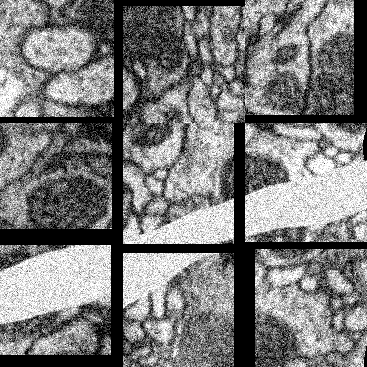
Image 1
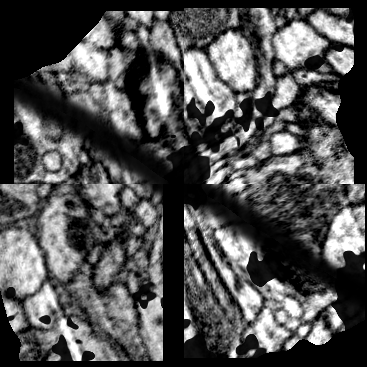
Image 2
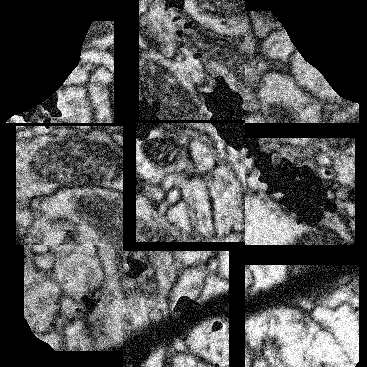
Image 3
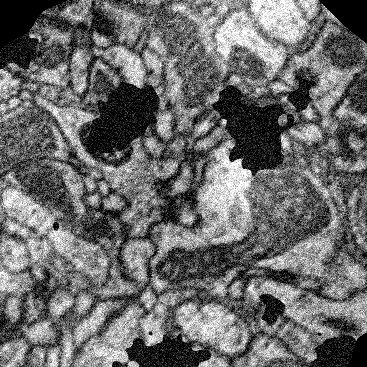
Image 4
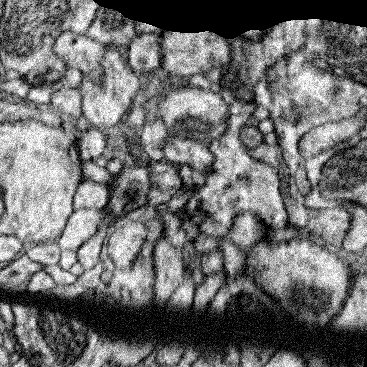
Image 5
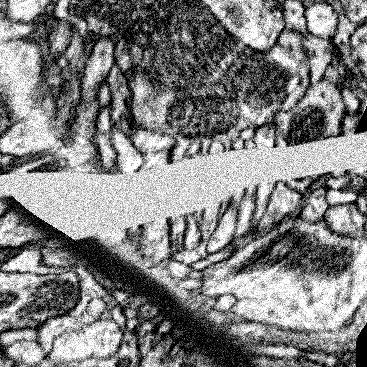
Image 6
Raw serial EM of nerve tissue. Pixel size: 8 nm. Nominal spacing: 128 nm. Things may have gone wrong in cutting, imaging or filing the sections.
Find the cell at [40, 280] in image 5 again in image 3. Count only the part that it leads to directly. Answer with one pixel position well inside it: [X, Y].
[203, 156]

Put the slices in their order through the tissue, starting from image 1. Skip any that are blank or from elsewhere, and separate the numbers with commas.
1, 4, 3, 2, 6, 5

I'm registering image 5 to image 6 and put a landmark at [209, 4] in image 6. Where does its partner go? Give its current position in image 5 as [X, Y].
[78, 341]

